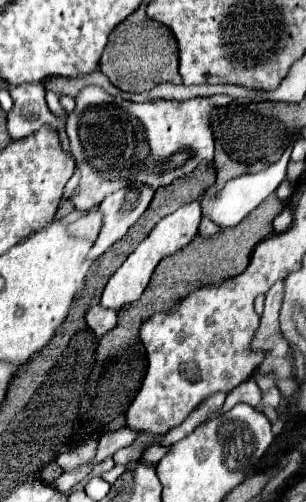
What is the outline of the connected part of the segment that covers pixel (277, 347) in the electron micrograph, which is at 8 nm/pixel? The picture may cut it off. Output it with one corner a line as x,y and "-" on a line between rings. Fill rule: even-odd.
278,281
268,293
264,303
264,313
260,317
260,327
252,339
252,351
268,353
258,367
258,375
270,375
274,371
276,357
284,357
290,351
288,341
278,331
278,311
282,303
282,281

